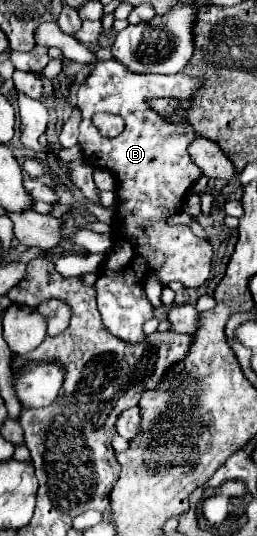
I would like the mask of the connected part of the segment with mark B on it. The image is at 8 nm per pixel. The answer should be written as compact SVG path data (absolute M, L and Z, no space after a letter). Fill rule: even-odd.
M94 59L94 69L78 89L78 107L82 111L80 123L80 149L84 161L92 167L108 169L118 179L118 201L112 223L114 245L106 251L100 265L96 293L98 305L110 333L124 341L142 341L144 321L152 319L152 303L146 297L144 281L148 273L156 273L166 287L168 281L182 281L186 287L198 289L210 279L212 245L192 233L188 225L166 225L166 219L182 213L190 187L204 175L192 163L188 153L190 143L196 139L186 111L192 107L192 95L204 85L202 77L194 75L138 75L124 73L118 61ZM156 97L170 97L178 101L176 113L162 117L146 101ZM96 111L110 111L126 121L124 133L116 139L104 139L92 125Z

